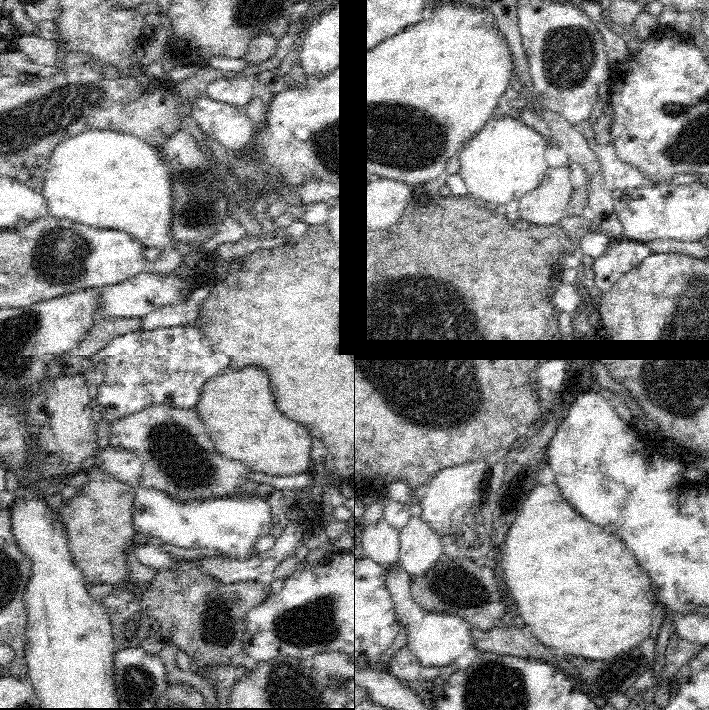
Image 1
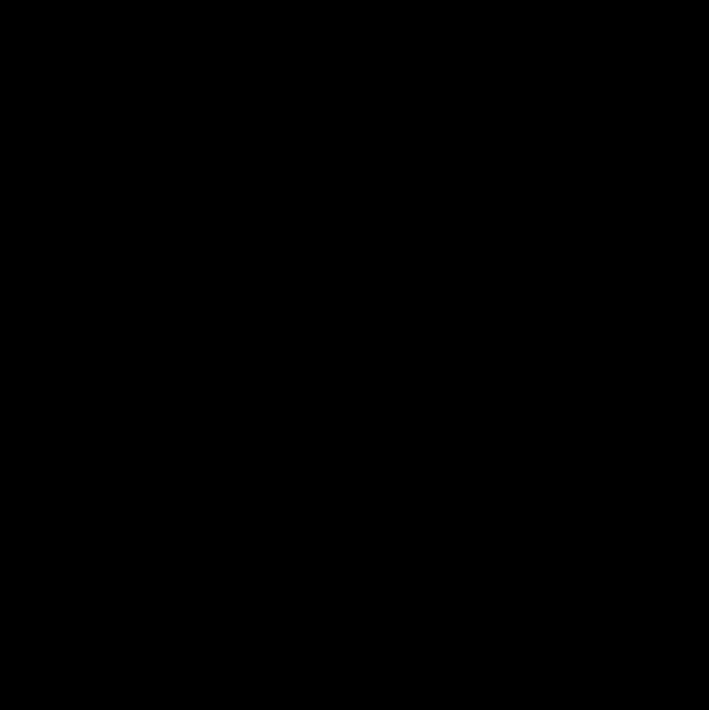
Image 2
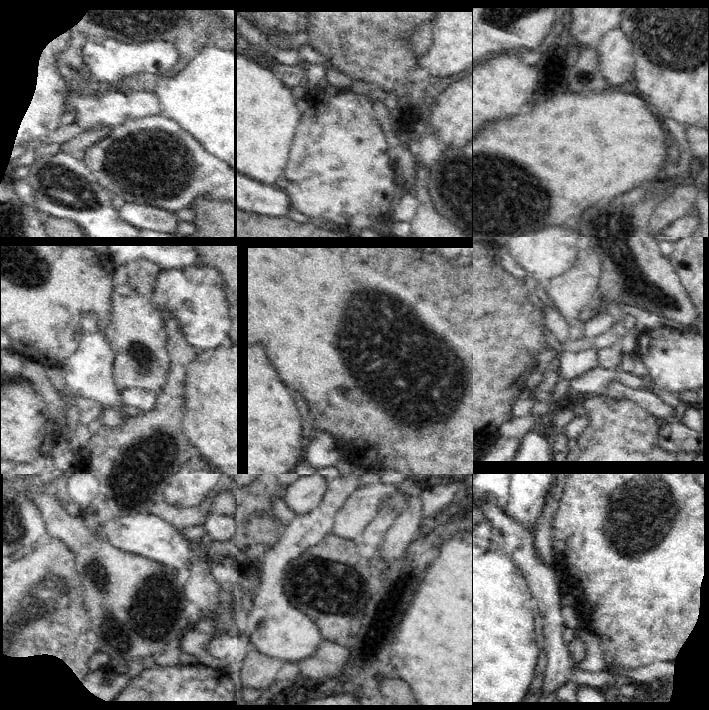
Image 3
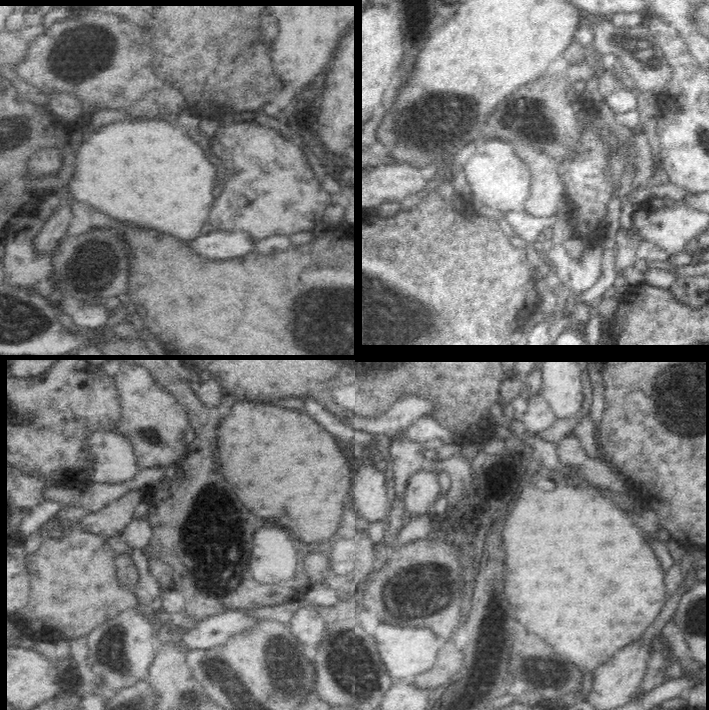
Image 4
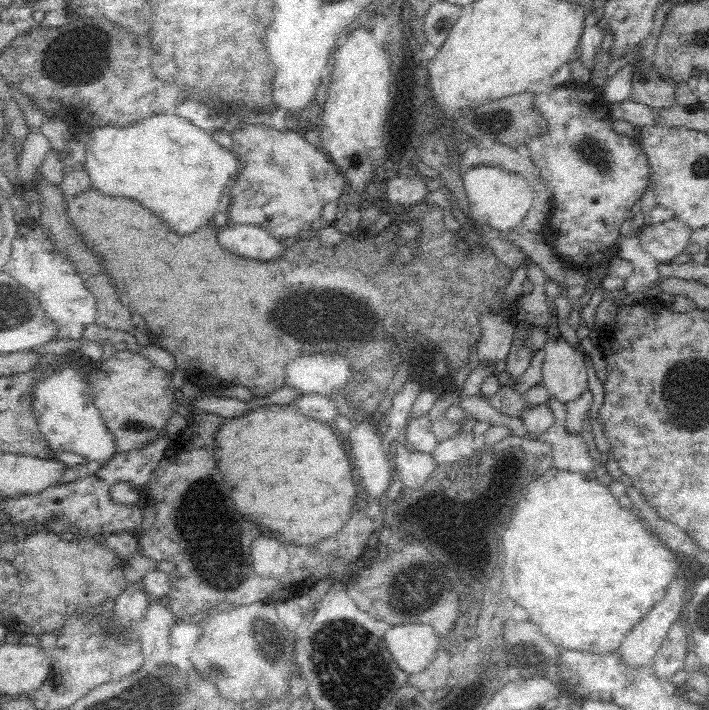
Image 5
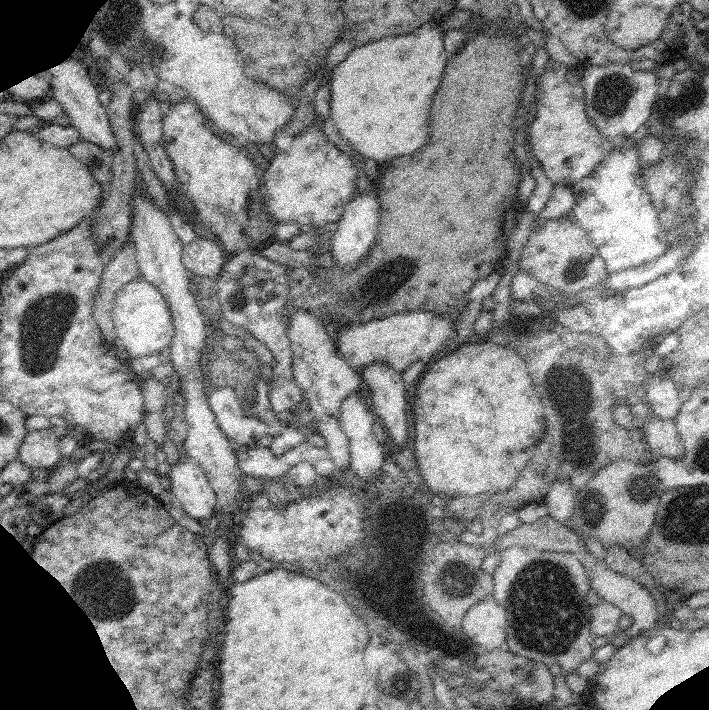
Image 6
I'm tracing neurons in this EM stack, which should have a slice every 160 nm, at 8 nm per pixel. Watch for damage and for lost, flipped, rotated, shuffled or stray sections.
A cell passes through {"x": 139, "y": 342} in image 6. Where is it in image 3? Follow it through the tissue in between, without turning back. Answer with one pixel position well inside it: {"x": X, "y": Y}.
{"x": 543, "y": 242}

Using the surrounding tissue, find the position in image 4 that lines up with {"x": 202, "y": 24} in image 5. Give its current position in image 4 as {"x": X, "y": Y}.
{"x": 201, "y": 30}

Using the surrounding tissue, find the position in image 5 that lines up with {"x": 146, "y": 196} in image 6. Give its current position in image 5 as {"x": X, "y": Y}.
{"x": 425, "y": 103}

